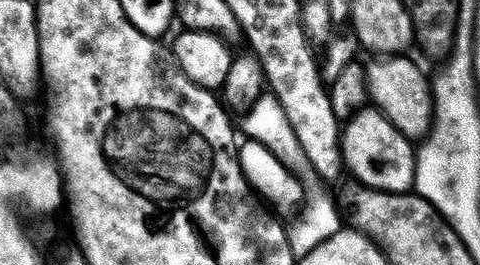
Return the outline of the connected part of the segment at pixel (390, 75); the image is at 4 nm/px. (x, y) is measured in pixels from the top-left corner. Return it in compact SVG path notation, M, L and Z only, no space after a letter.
M387 57L382 61L375 61L367 67L367 85L371 89L370 102L383 116L395 126L397 130L407 139L412 141L426 140L431 134L431 128L435 122L435 100L433 98L433 83L429 78L423 76L423 71L414 63L411 57Z

